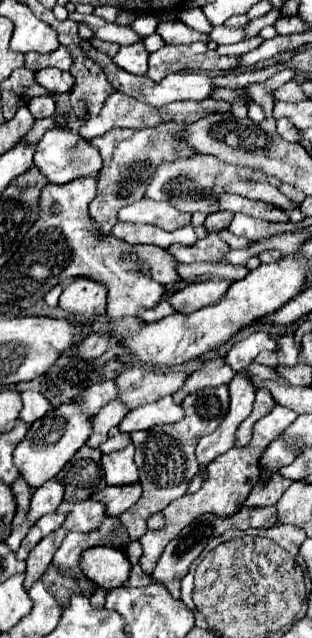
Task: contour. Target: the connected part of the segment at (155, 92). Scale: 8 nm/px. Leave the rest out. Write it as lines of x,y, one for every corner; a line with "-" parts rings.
81,40
81,48
87,52
87,56
91,56
93,62
99,62
99,66
103,68
107,80
113,84
115,90
125,92
125,94
137,98
139,102
145,102
145,104
151,104
151,106
165,106
165,104
179,102
179,100
195,100
195,102
201,102
201,100
205,100
205,98
209,98
209,96
211,96
211,90
215,88
213,82
211,82
211,76
201,74
201,72
187,72
187,74
185,74
185,72
173,72
173,74
167,74
161,82
155,82
155,84
153,84
153,80
147,78
147,76
133,76
133,74
125,72
123,68
115,66
113,60
111,60
107,54
95,50
95,48
89,44
89,40

